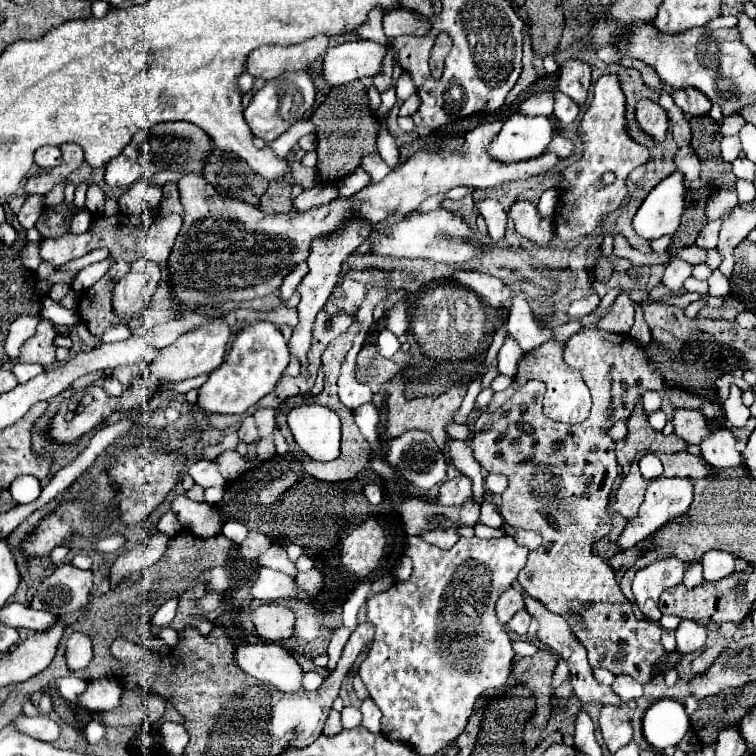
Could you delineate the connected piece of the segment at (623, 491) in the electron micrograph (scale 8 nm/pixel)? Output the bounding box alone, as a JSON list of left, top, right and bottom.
[612,462,649,518]

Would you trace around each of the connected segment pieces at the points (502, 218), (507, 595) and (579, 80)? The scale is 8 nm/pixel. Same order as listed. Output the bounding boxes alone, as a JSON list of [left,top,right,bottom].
[[474,198,507,241],[496,584,524,624],[558,60,590,104]]

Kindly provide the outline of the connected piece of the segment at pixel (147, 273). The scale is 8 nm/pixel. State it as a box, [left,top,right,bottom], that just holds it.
[112,258,162,322]

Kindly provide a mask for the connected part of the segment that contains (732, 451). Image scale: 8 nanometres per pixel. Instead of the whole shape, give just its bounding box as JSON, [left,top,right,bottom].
[700,422,744,470]

